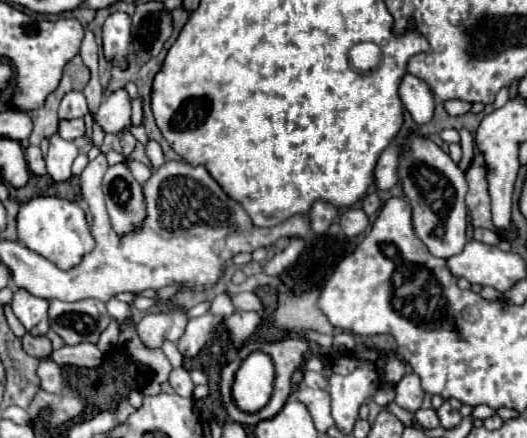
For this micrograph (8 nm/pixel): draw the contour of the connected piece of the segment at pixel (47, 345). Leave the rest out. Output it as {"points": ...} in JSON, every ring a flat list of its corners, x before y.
{"points":[[27,333,21,341,23,341,25,351,27,351,29,355,33,355,33,357,47,357,47,355,51,355,51,351,53,351,51,341,49,341,47,337,33,337,33,335]]}

